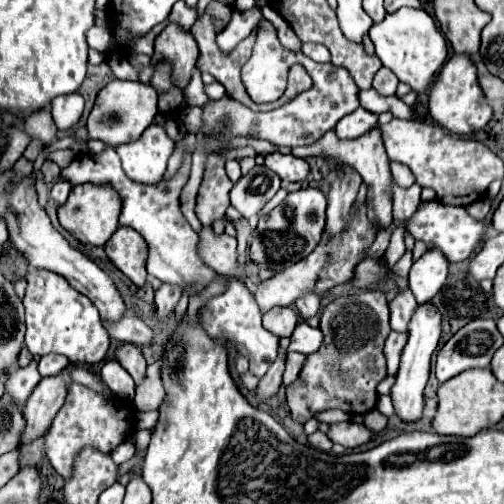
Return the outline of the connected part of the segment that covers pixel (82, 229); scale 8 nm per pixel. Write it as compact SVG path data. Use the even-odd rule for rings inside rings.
M80 184L80 186L72 186L66 204L58 208L58 220L62 228L66 228L82 244L102 246L110 240L110 236L118 228L120 210L122 210L122 198L110 184Z

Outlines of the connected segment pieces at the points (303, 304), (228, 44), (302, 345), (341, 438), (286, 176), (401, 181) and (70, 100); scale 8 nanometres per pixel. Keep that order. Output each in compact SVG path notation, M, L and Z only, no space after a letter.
M304 292L296 302L296 310L302 318L308 318L308 316L314 316L318 314L318 308L320 308L320 296L316 296L314 292Z
M258 6L252 8L252 10L248 10L248 12L234 10L230 24L216 38L220 50L232 50L240 40L244 40L250 34L252 28L256 28L260 24L262 18L264 16L262 16L262 12L260 12Z
M298 322L296 330L290 336L290 346L288 350L302 352L302 354L312 354L320 348L322 344L322 332L320 328L312 328L306 322Z
M342 422L342 424L332 424L328 438L332 442L342 444L344 448L358 448L366 442L370 442L370 438L374 436L372 430L368 430L364 424L356 424L356 422Z
M266 154L266 168L276 172L284 182L302 182L308 176L308 164L302 158L294 158L292 154Z
M390 164L390 168L392 168L394 182L396 182L400 188L410 188L410 186L414 184L412 172L408 172L408 168L404 168L404 164Z
M78 92L68 96L56 96L56 100L52 100L52 118L58 130L62 132L70 132L72 128L76 128L82 110L84 110L84 98Z

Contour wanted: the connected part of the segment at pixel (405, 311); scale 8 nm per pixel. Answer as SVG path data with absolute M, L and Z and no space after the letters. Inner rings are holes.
M408 290L400 292L390 302L390 312L392 312L390 314L390 326L392 326L392 330L396 330L396 332L408 332L408 324L410 324L412 316L414 316L416 308L418 308L418 304L416 304L414 296Z

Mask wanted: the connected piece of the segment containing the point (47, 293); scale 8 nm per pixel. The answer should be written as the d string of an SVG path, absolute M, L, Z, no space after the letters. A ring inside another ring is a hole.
M28 268L26 274L26 346L34 356L44 356L50 352L66 356L70 362L98 364L106 358L110 348L110 336L100 322L98 308L80 292L76 292L68 280L50 270Z

